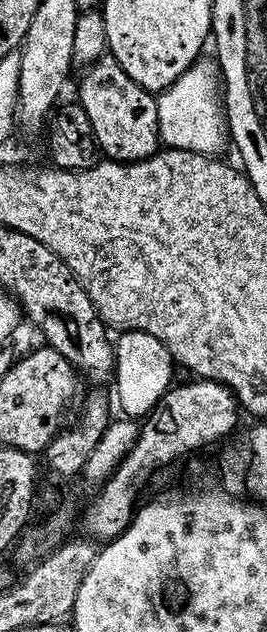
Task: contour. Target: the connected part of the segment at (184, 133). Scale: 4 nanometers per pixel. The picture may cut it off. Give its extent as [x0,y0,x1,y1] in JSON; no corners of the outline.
[156,58,226,156]

